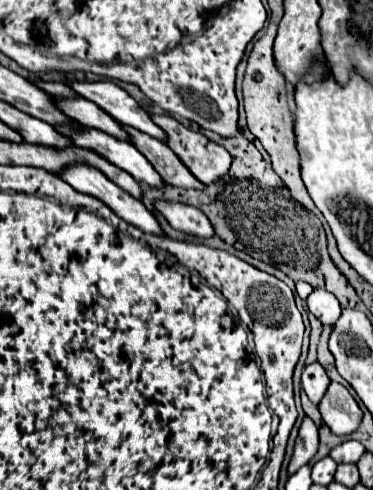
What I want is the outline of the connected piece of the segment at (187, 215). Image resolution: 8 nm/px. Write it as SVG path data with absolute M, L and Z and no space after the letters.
M155 200L153 204L165 216L165 220L181 232L195 234L201 238L211 238L215 234L207 216L195 206L183 202L167 202L167 200Z

